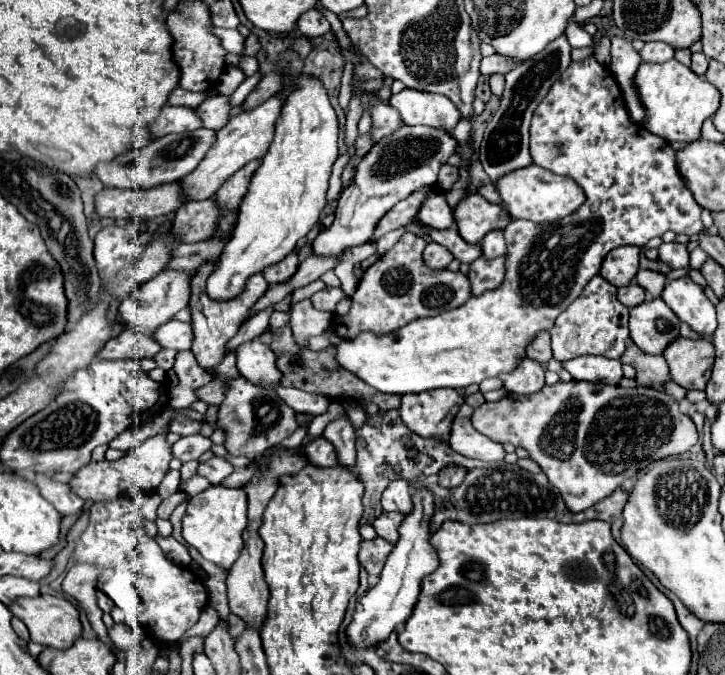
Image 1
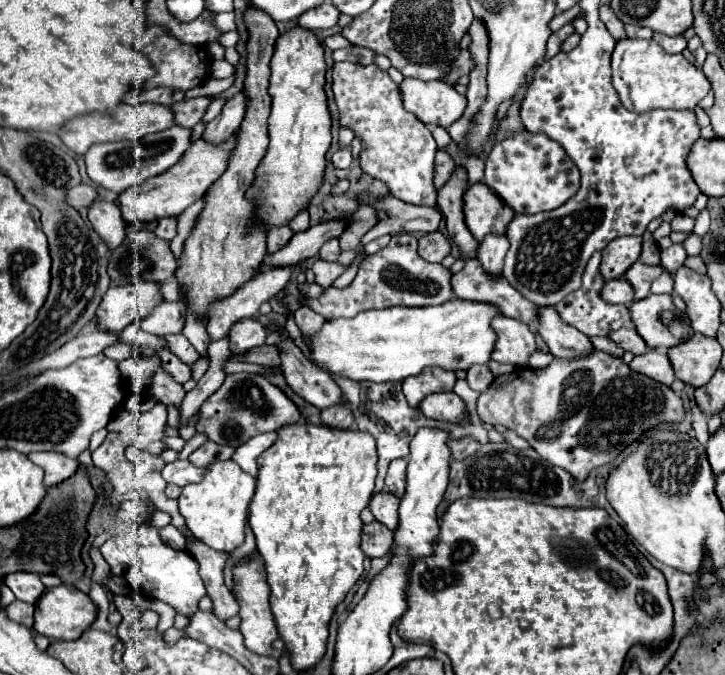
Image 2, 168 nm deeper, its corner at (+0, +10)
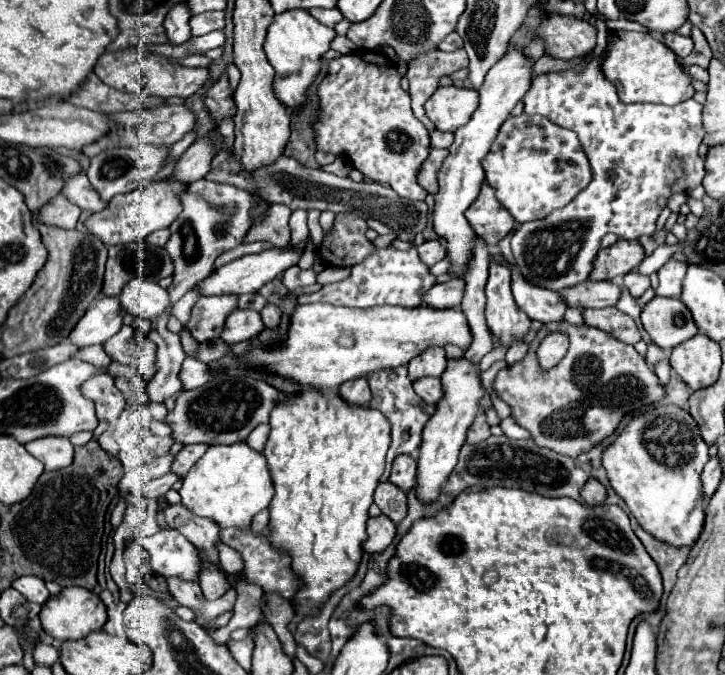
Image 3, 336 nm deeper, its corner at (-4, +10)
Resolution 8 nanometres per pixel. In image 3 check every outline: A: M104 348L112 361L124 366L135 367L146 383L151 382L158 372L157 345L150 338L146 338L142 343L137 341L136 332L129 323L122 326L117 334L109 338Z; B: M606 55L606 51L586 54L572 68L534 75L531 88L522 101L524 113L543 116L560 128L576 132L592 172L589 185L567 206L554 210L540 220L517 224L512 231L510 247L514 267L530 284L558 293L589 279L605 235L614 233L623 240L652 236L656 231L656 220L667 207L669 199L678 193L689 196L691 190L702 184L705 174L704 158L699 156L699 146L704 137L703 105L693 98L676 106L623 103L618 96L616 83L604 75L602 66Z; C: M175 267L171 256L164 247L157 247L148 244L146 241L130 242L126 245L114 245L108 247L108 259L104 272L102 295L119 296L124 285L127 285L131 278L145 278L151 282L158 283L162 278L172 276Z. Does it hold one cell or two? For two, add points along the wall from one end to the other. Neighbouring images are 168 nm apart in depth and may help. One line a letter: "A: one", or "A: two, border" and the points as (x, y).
A: one
B: one
C: one

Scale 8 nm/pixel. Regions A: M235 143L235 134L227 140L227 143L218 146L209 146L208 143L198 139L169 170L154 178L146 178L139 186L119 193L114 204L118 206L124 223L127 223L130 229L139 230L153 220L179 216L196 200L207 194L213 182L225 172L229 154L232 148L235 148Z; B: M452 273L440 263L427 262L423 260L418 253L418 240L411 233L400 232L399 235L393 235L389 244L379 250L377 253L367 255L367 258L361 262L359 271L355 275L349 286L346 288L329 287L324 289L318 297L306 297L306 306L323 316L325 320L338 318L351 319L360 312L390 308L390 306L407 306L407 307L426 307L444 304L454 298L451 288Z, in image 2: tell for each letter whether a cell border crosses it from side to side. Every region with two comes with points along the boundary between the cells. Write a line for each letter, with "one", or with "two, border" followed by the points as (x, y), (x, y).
A: one
B: one

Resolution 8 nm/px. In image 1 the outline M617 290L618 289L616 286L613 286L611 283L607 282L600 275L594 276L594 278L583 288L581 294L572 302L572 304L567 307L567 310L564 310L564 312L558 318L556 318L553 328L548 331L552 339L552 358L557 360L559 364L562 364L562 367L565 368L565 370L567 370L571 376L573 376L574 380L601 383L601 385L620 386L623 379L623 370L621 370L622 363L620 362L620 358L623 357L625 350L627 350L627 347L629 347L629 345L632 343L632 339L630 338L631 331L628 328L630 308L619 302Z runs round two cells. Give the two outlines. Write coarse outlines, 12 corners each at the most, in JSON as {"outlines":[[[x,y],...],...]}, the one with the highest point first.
{"outlines":[[[600,275],[548,331],[552,358],[620,359],[630,308]],[[578,357],[562,367],[578,381],[620,386],[620,359]]]}

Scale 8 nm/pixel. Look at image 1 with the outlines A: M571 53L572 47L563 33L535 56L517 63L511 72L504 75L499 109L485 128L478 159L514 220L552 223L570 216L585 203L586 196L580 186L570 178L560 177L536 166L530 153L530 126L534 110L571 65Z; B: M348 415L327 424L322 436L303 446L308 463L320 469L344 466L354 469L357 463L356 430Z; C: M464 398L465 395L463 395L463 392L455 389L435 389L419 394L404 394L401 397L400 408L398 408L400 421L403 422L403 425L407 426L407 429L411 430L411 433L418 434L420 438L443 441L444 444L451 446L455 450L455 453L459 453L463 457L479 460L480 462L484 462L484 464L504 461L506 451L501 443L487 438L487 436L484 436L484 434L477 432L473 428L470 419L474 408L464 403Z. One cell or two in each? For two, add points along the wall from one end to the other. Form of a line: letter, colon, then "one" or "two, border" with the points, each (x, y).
A: two, border (534, 163), (521, 169), (514, 169), (502, 175), (494, 183)
B: two, border (321, 436), (334, 448), (338, 464)
C: two, border (464, 403), (454, 418), (447, 443)

